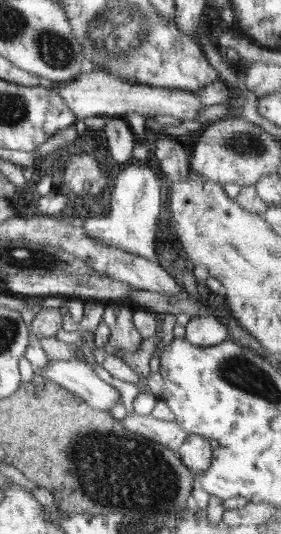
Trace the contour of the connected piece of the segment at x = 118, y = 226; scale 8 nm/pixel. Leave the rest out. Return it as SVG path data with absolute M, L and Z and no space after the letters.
M124 165L118 173L110 196L110 214L104 218L88 218L83 228L100 244L114 246L138 256L156 258L156 225L162 206L162 180L149 166Z

